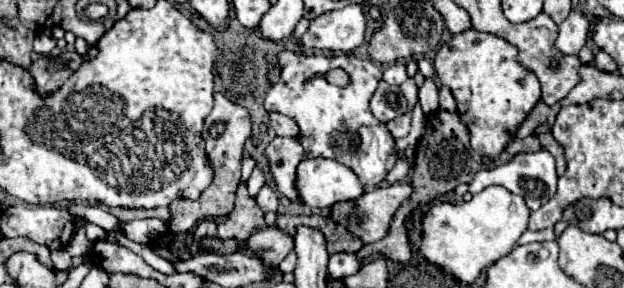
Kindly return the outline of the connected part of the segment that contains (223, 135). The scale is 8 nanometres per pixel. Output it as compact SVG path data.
M215 93L215 107L203 125L207 157L215 169L215 177L213 177L213 183L209 185L209 189L197 201L191 203L187 199L179 199L169 205L169 211L173 215L173 221L169 223L171 231L175 231L175 233L189 231L189 229L193 229L195 223L199 223L205 217L221 217L221 215L229 215L233 211L235 189L241 181L243 143L247 141L249 135L251 135L251 117L247 115L247 109L239 107L237 103L231 103L223 93Z

